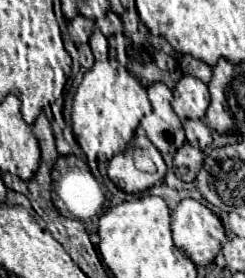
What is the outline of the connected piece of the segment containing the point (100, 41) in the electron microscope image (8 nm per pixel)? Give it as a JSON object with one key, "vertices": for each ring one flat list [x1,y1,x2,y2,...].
{"vertices":[[98,29,90,37,90,47,95,59,98,59,98,61,108,59,108,40]]}

